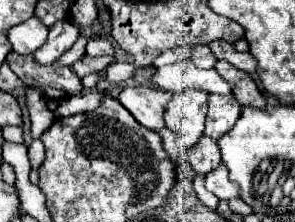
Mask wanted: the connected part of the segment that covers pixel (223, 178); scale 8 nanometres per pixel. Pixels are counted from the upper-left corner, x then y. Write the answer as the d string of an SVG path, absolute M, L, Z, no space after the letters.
M220 165L214 171L210 171L204 177L204 183L206 183L206 189L210 193L214 193L218 199L224 199L224 201L240 199L240 189L236 189L234 181L230 181L228 167L226 165Z

